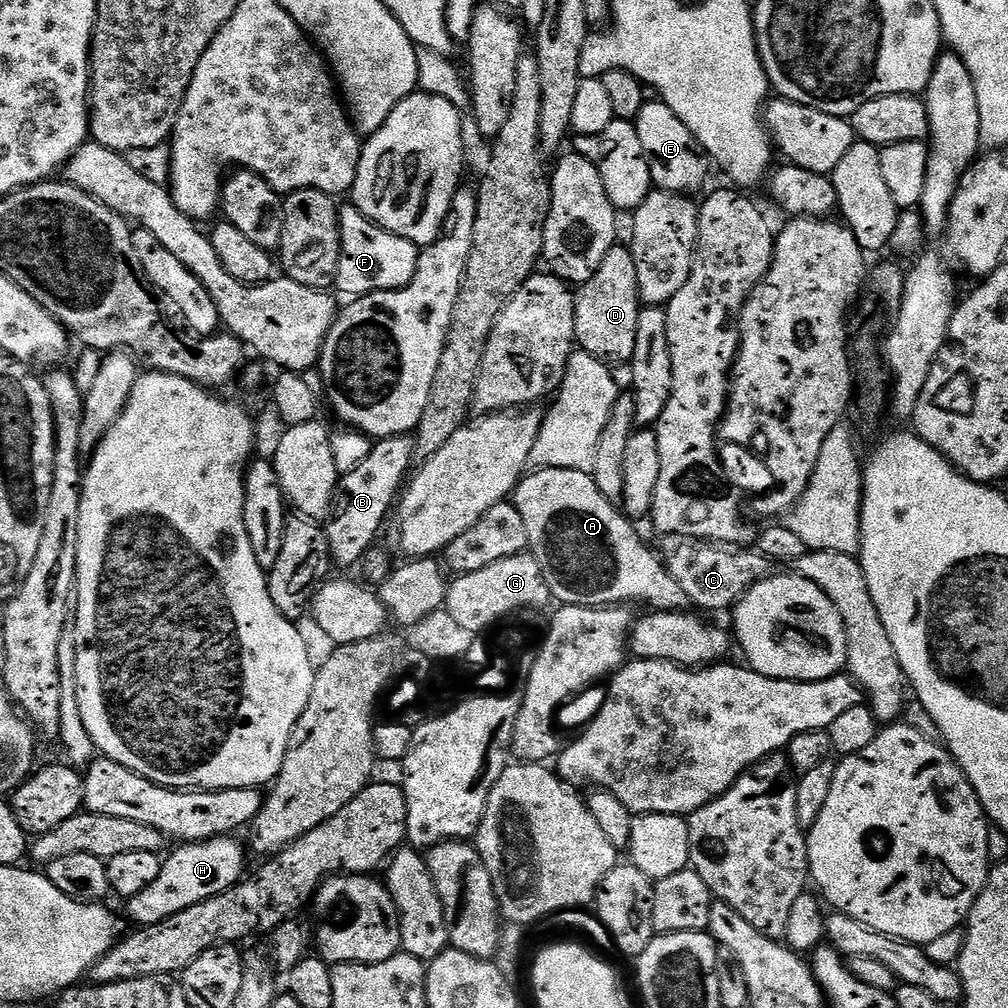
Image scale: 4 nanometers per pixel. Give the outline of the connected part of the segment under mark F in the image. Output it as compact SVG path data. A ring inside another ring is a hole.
M355 206L347 207L340 208L340 265L335 287L341 288L348 298L405 288L414 278L421 249L406 238L373 224Z

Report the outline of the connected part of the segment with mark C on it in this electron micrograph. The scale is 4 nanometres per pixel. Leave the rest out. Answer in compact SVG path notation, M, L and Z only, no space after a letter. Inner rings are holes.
M687 538L677 539L668 548L666 567L668 572L686 590L686 598L693 609L704 612L724 612L735 609L737 602L757 582L773 575L773 561L758 550L737 550L723 544L710 544ZM752 551L752 552L748 552ZM704 611L704 612L703 612Z

